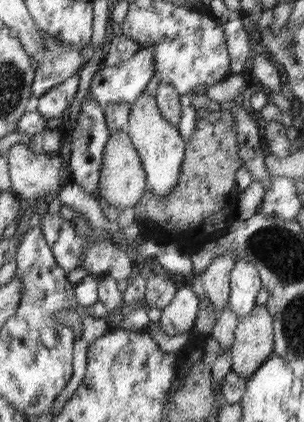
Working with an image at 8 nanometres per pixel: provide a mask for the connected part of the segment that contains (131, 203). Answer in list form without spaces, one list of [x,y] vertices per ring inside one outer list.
[[[125,129],[112,132],[104,148],[103,166],[99,179],[100,197],[121,211],[129,207],[136,209],[136,205],[147,191],[148,175],[145,173],[144,163],[132,138]]]

